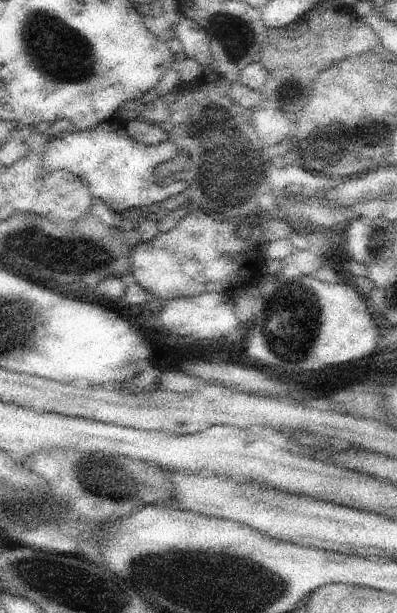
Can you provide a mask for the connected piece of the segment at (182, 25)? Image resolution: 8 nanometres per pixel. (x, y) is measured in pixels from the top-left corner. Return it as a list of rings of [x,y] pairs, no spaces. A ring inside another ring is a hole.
[[[181,16],[181,20],[175,24],[175,36],[181,44],[181,56],[193,58],[199,66],[213,62],[209,54],[209,38],[195,22]]]

